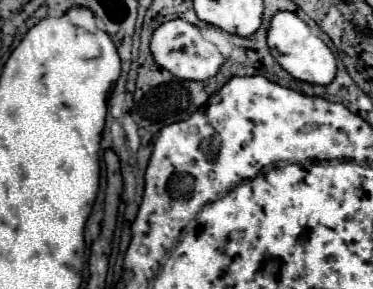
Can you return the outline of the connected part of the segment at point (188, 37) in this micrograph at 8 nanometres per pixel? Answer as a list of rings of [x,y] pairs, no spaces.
[[[180,18],[170,20],[154,30],[150,50],[152,50],[154,60],[162,68],[170,70],[174,76],[184,78],[184,80],[208,80],[212,76],[216,76],[216,72],[222,68],[222,64],[226,60],[220,54],[220,50],[200,34],[198,26],[194,26],[186,20],[180,20]]]

